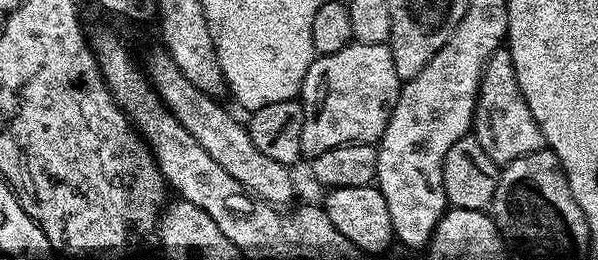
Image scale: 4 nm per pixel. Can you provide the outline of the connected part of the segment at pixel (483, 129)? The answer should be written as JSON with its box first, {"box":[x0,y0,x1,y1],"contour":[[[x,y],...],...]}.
{"box":[471,47,545,167],"contour":[[[506,47],[490,55],[480,77],[480,90],[476,96],[471,132],[478,139],[478,143],[482,143],[486,155],[490,155],[490,159],[494,159],[494,163],[501,167],[522,155],[530,155],[545,148],[544,136],[522,95],[522,87],[518,87],[514,59]]]}

